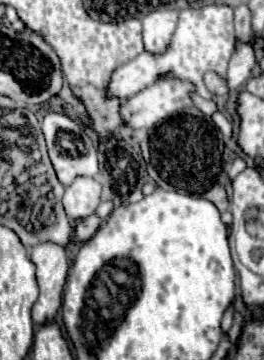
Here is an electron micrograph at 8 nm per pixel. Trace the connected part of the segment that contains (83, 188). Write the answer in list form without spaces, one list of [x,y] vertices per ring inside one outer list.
[[[77,176],[75,182],[65,190],[63,208],[71,220],[83,220],[99,206],[101,184],[87,176]]]

